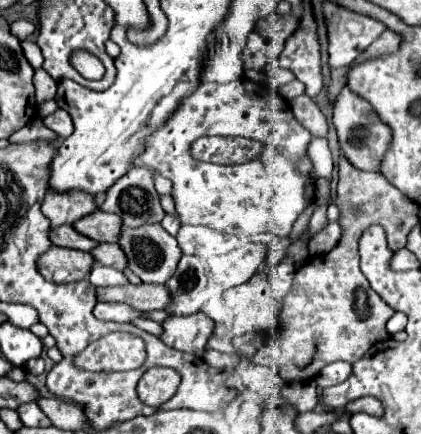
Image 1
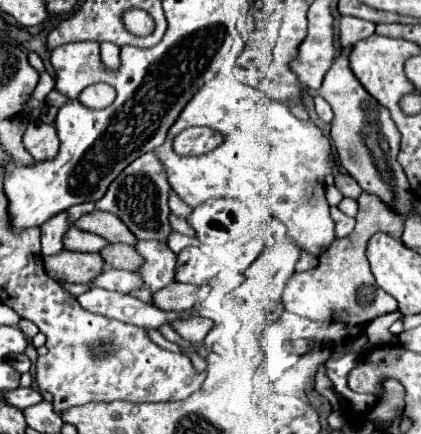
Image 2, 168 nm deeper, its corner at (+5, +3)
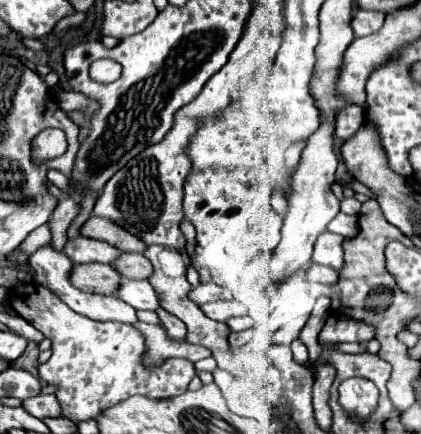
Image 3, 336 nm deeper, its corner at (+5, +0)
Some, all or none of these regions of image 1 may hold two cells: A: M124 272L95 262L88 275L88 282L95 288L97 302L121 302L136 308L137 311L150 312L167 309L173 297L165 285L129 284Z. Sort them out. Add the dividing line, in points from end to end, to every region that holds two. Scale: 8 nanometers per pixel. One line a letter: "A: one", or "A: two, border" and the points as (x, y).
A: two, border (129, 284), (112, 286), (95, 288)

